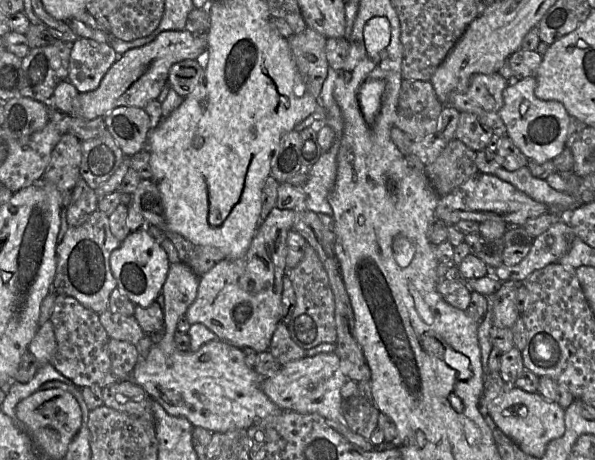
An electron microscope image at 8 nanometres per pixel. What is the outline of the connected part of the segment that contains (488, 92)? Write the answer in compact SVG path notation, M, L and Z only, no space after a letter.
M499 72L492 74L476 74L472 76L468 89L463 93L452 94L446 106L456 108L460 113L468 112L477 116L484 124L490 127L494 134L500 137L507 136L506 126L499 115L503 106L503 91L510 84Z

